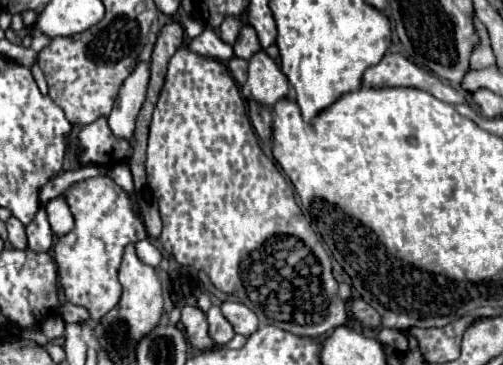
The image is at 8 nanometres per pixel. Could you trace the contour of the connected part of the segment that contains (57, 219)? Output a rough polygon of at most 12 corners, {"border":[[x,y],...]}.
{"border":[[65,196],[51,200],[47,210],[57,238],[73,230],[73,214]]}

